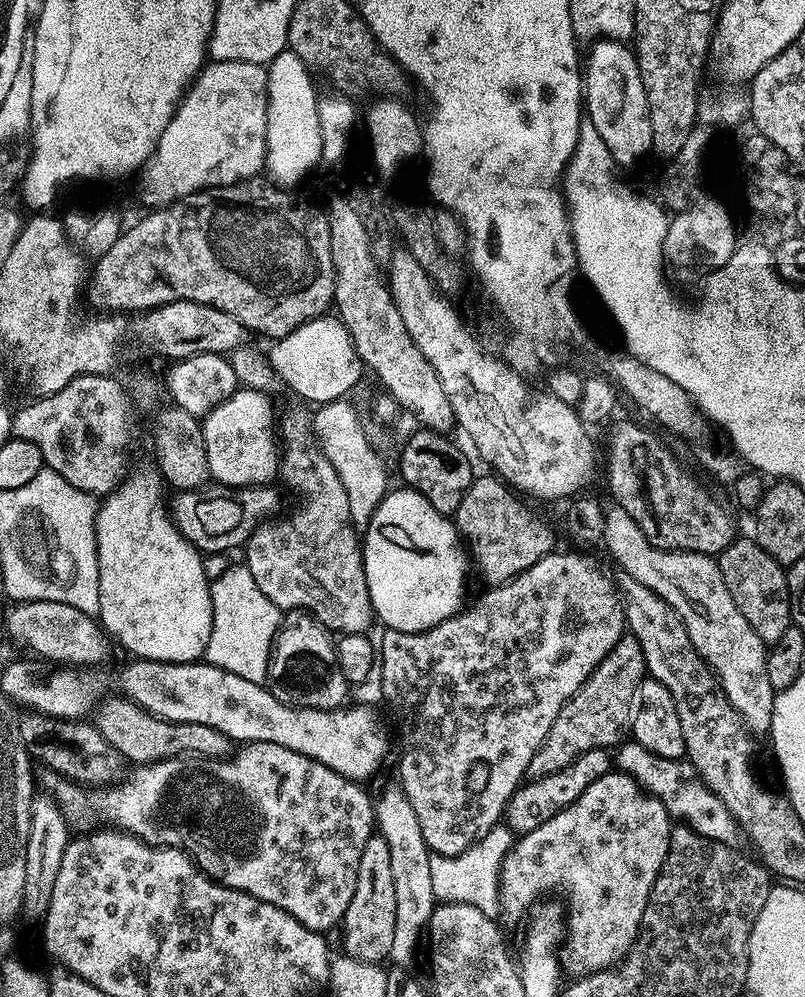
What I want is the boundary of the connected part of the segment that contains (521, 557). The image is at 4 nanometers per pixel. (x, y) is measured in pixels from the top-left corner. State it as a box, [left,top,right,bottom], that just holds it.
[454,475,554,586]

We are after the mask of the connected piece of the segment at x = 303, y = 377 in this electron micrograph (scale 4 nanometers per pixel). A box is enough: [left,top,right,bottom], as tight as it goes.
[268,316,366,406]

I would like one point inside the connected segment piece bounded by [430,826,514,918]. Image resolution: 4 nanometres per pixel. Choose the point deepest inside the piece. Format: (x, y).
(473, 877)

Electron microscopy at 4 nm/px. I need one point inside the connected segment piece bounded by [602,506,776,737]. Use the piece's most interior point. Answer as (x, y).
(690, 583)

